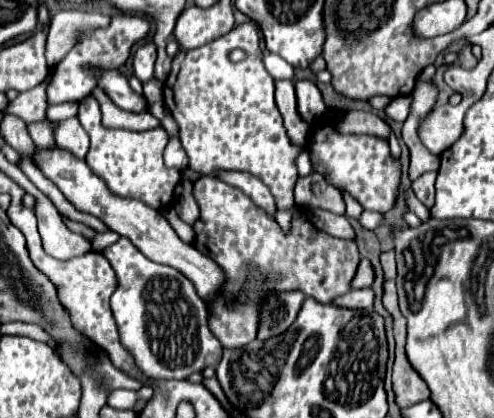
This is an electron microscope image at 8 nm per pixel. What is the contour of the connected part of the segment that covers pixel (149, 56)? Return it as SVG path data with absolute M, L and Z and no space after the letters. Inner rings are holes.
M145 43L135 51L135 55L133 55L133 71L135 71L135 77L141 83L147 83L147 81L155 79L155 73L153 73L155 57L157 57L157 51L155 51L153 43Z

